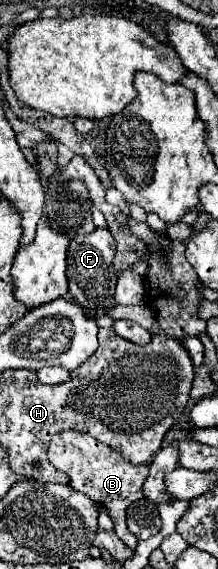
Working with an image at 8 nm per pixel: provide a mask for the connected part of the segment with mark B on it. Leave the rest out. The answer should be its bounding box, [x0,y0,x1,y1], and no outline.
[47,430,149,552]

